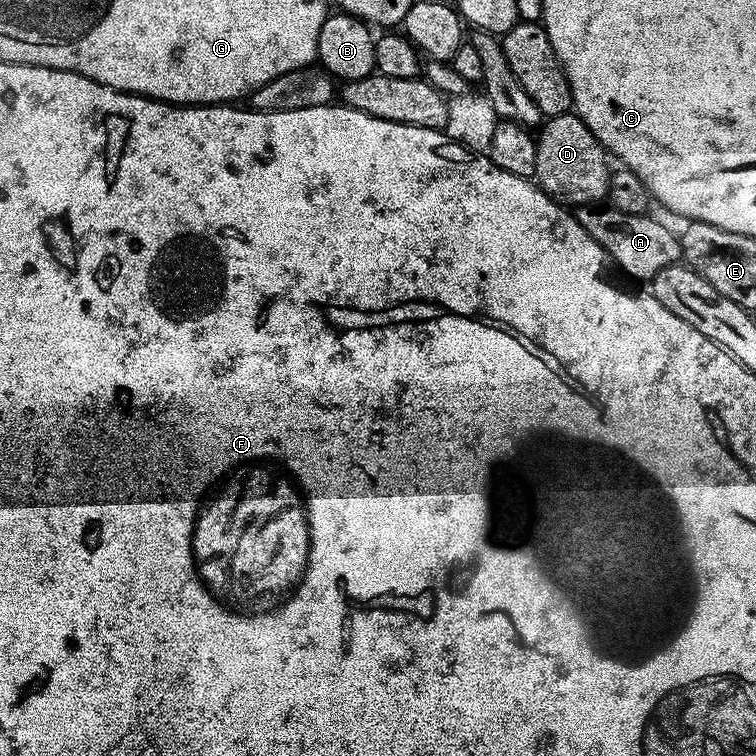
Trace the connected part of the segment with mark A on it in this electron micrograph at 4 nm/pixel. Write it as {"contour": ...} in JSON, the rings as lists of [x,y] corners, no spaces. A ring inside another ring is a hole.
{"contour":[[[598,204],[581,205],[574,215],[582,228],[602,246],[609,261],[636,280],[651,282],[659,272],[666,270],[666,266],[681,263],[679,235],[671,232],[662,221],[655,220],[655,215],[622,214],[622,210]]]}

